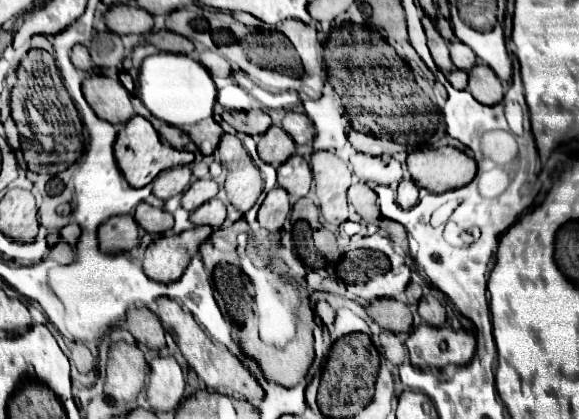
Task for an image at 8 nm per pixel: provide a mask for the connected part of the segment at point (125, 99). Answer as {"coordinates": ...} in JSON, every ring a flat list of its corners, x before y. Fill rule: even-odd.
{"coordinates":[[93,73,85,79,85,87,81,89,93,111,97,111,97,115,109,123,125,123,135,115,131,97,117,79,111,79,103,73]]}

